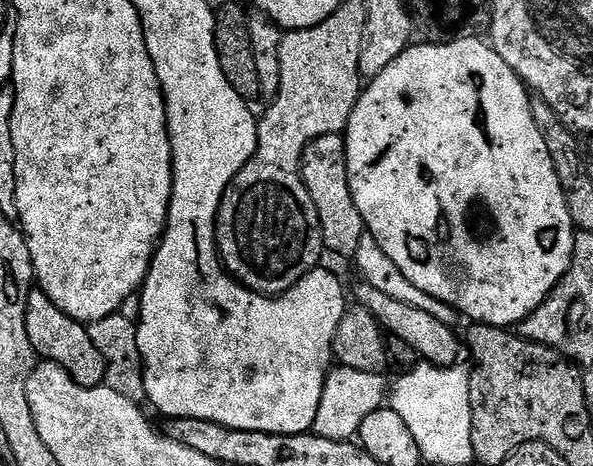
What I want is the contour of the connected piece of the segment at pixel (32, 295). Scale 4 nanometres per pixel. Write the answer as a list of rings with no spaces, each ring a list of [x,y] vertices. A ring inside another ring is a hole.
[[[39,287],[29,290],[27,299],[27,339],[31,339],[31,347],[38,358],[55,363],[75,379],[83,387],[90,389],[96,385],[106,384],[106,364],[103,355],[99,353],[91,341],[88,328],[82,322],[71,319]]]

